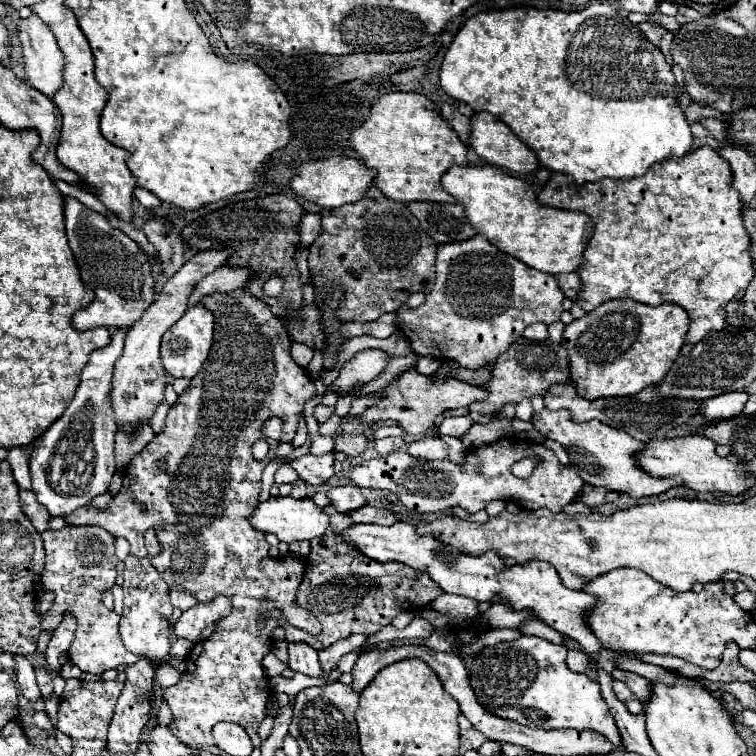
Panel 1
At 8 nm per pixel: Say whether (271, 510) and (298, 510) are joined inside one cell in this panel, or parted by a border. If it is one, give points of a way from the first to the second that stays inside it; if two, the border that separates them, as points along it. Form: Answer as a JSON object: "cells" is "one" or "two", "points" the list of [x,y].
{"cells":"one","points":[[285,510]]}

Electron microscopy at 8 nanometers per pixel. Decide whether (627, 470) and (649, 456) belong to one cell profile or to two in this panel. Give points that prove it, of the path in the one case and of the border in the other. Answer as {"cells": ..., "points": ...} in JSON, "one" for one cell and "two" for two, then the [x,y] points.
{"cells":"two","points":[[644,443],[644,448],[635,454],[634,459],[636,463],[653,478],[679,477],[683,479],[684,485]]}

